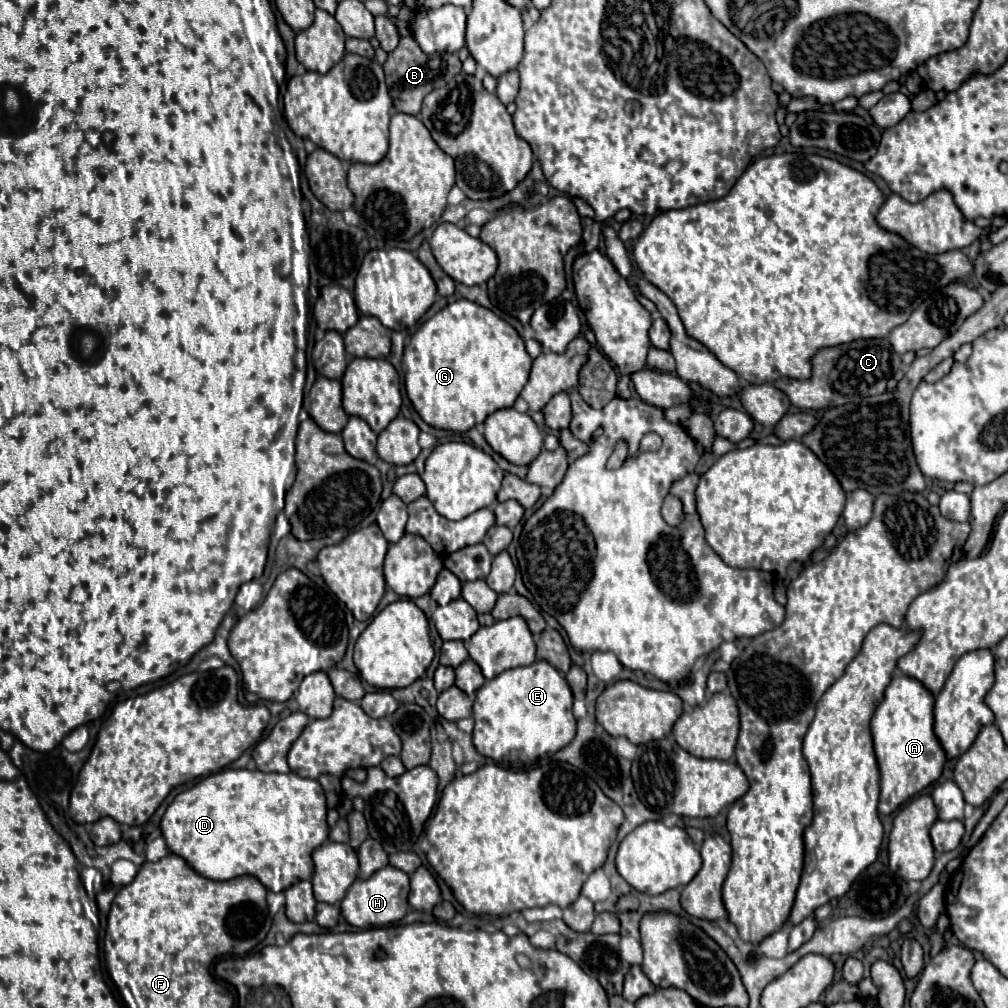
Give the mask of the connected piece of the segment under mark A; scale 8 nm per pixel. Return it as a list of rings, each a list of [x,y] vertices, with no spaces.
[[[896,676],[876,708],[870,730],[880,766],[880,814],[892,814],[902,802],[922,792],[942,774],[946,752],[934,734],[934,694],[916,678]]]

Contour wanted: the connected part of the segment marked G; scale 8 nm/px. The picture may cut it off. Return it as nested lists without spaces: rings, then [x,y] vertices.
[[[466,298],[454,300],[420,324],[410,338],[402,370],[416,412],[434,428],[466,432],[492,412],[510,408],[528,382],[532,358],[514,326]]]

